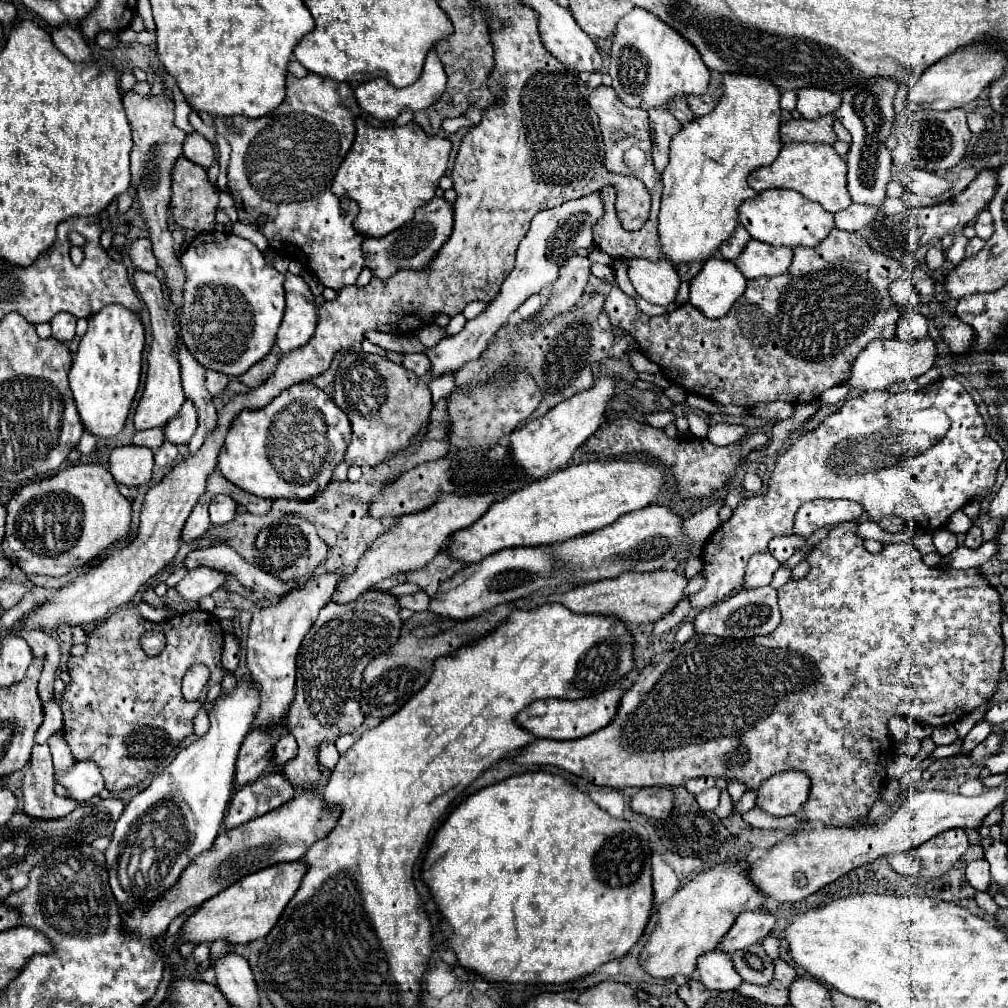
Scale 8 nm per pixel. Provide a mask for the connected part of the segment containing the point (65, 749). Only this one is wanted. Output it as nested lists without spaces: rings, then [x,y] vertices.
[[[51,735],[47,743],[50,746],[55,773],[67,771],[77,762],[63,737]]]

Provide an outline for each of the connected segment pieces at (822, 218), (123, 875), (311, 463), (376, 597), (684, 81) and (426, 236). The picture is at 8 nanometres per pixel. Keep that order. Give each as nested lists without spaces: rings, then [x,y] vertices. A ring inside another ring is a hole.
[[[771,189],[749,201],[743,201],[739,209],[739,223],[745,225],[749,235],[757,241],[787,247],[815,247],[835,227],[833,215],[829,211],[825,211],[817,201],[811,201],[793,189]]]
[[[251,677],[237,681],[231,691],[223,691],[213,703],[209,711],[209,731],[199,737],[195,743],[185,747],[153,781],[151,785],[135,795],[119,821],[115,823],[115,831],[111,843],[105,851],[105,863],[109,873],[109,885],[123,909],[133,909],[133,905],[149,905],[153,899],[161,897],[163,891],[175,885],[181,871],[203,851],[207,851],[215,837],[219,835],[227,803],[231,799],[231,787],[235,777],[235,763],[241,749],[243,739],[251,731],[251,725],[259,711],[259,687]]]
[[[313,383],[285,389],[261,409],[241,411],[219,453],[221,473],[243,491],[265,499],[309,499],[325,489],[351,441],[351,423],[335,401]]]
[[[365,591],[359,599],[351,603],[333,603],[329,601],[309,633],[305,635],[299,655],[297,655],[297,697],[293,701],[293,709],[287,713],[287,729],[293,733],[297,739],[298,753],[297,756],[283,766],[285,778],[299,791],[305,789],[317,789],[317,781],[320,778],[319,762],[317,753],[319,745],[323,741],[337,741],[345,733],[353,733],[361,723],[363,723],[363,713],[359,709],[359,683],[365,665],[385,653],[393,641],[399,637],[401,629],[401,619],[399,619],[399,605],[397,599],[391,595],[385,595],[381,591]]]
[[[635,7],[617,23],[609,75],[613,77],[613,89],[619,99],[629,107],[641,109],[665,107],[675,95],[701,95],[707,91],[711,79],[711,71],[703,63],[699,51],[673,27],[643,7]]]
[[[431,199],[427,205],[419,207],[415,217],[405,223],[403,227],[395,229],[393,233],[385,237],[365,237],[363,241],[363,257],[365,257],[365,267],[373,271],[373,275],[381,281],[387,281],[401,269],[415,269],[421,271],[429,267],[429,261],[435,257],[435,253],[447,243],[453,231],[453,209],[445,199]]]

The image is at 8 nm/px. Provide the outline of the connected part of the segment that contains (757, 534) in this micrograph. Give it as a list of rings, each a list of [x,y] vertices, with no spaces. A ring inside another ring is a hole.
[[[941,379],[933,385],[927,385],[927,387],[921,387],[919,391],[913,391],[913,393],[889,393],[889,391],[865,391],[863,395],[859,397],[853,397],[853,399],[847,399],[845,405],[829,415],[815,431],[807,431],[803,433],[779,459],[777,459],[777,465],[771,473],[771,479],[769,479],[769,491],[765,497],[747,497],[743,499],[737,509],[733,511],[731,519],[721,523],[717,527],[717,531],[707,539],[705,547],[703,547],[703,569],[701,573],[707,577],[707,585],[697,593],[697,595],[691,595],[691,607],[695,609],[705,609],[705,607],[711,607],[711,605],[717,605],[719,601],[723,601],[725,597],[729,597],[731,593],[735,593],[737,589],[743,587],[743,581],[745,581],[745,569],[747,569],[747,561],[753,553],[759,553],[759,551],[765,551],[767,549],[767,543],[773,539],[773,537],[785,537],[785,535],[791,535],[793,531],[793,521],[795,521],[795,513],[797,509],[807,503],[807,501],[813,501],[813,499],[849,499],[849,501],[857,501],[863,505],[863,509],[869,513],[871,521],[879,521],[887,515],[901,515],[905,517],[911,525],[921,525],[925,529],[937,529],[937,527],[943,527],[951,513],[959,507],[963,507],[965,503],[973,501],[977,495],[983,495],[983,493],[989,493],[993,483],[995,483],[995,475],[997,475],[997,469],[1003,461],[1003,449],[997,445],[997,441],[993,437],[989,437],[989,431],[985,427],[985,421],[979,417],[979,411],[977,411],[977,403],[973,401],[973,397],[967,393],[967,389],[957,381],[957,379]]]

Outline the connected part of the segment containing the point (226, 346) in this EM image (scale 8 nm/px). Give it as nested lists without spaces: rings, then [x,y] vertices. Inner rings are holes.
[[[201,233],[193,239],[185,253],[179,259],[185,271],[185,287],[179,311],[179,339],[187,351],[203,363],[205,369],[225,373],[229,377],[239,377],[251,365],[261,361],[271,347],[275,345],[275,333],[283,319],[285,295],[283,281],[285,275],[269,267],[263,259],[263,253],[247,239],[241,239],[233,233]]]

